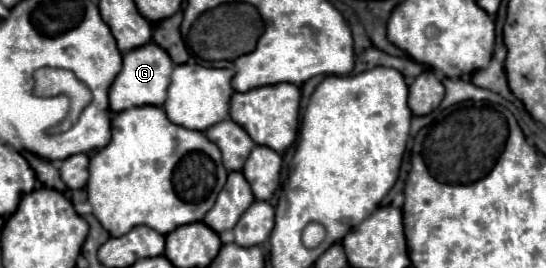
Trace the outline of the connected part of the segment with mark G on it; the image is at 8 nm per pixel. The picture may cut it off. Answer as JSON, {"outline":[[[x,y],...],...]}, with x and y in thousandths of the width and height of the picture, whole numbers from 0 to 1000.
{"outline":[[[284,160],[262,168],[262,183],[244,183],[240,198],[225,205],[225,257],[211,287],[203,340],[200,340],[200,399],[207,422],[218,422],[236,399],[262,399],[262,392],[284,392],[295,399],[302,384],[302,354],[310,332],[317,265],[313,213]]]}

